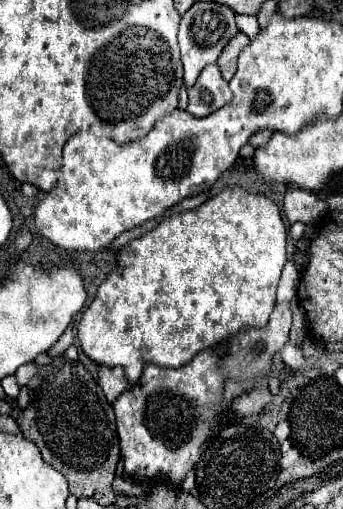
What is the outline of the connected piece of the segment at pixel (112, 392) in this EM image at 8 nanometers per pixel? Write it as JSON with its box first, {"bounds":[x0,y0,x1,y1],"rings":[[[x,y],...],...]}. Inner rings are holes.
{"bounds":[98,367,132,403],"rings":[[[100,367],[98,385],[102,387],[102,391],[104,391],[104,395],[108,397],[110,403],[114,403],[116,397],[120,397],[124,391],[128,391],[132,387],[130,383],[126,383],[124,373],[122,373],[122,367],[116,367],[116,369]]]}

